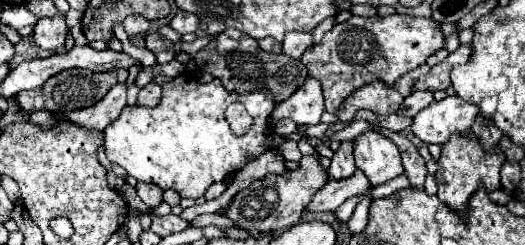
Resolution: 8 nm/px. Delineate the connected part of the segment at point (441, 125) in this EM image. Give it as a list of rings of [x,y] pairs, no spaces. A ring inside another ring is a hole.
[[[458,95],[444,97],[442,101],[430,103],[424,111],[414,117],[410,125],[412,133],[426,145],[444,145],[452,135],[470,133],[478,117],[478,107],[460,99]]]

